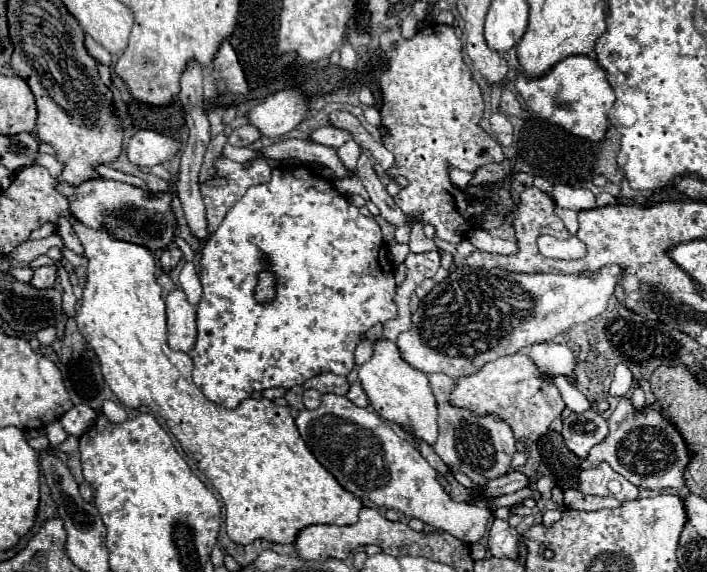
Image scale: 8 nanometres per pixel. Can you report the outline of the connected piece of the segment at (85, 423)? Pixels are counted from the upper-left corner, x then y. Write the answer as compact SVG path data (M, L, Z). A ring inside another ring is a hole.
M75 404L69 412L61 416L61 424L67 434L79 438L83 432L87 432L87 428L91 428L91 424L95 424L97 416L99 414L87 404Z

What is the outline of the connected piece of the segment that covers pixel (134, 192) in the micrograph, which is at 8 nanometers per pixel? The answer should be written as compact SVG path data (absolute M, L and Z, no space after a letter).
M105 178L87 180L83 184L79 184L77 188L67 186L67 184L57 184L57 190L69 198L71 212L79 222L83 222L91 228L105 226L109 230L109 234L117 240L135 242L135 244L147 246L153 252L167 248L173 242L175 216L169 208L171 196L165 192L147 194L141 188L135 188L131 184L105 180Z

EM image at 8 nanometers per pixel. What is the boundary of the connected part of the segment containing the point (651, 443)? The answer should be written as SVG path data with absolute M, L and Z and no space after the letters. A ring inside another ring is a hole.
M623 396L607 420L609 434L607 438L589 450L589 456L579 464L579 470L593 468L601 462L607 462L617 474L625 476L631 484L645 490L683 490L685 488L685 468L691 460L691 450L679 430L667 420L661 408L645 406L637 410L631 398Z

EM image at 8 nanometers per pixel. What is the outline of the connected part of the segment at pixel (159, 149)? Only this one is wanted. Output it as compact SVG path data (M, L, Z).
M139 130L127 144L127 156L137 166L153 168L173 158L181 150L181 142L155 130Z

